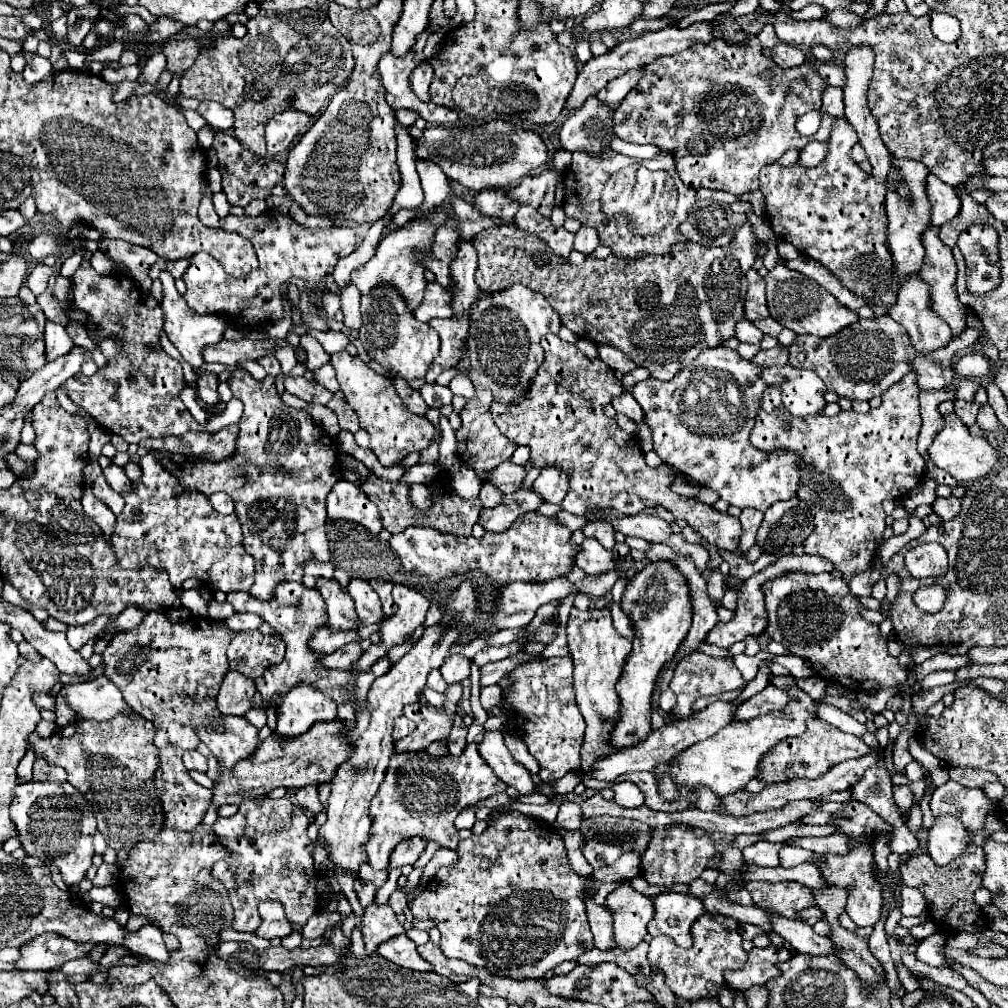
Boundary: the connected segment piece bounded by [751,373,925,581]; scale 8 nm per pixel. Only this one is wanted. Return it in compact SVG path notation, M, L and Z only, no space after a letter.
M907 373L901 381L897 381L887 393L883 393L883 403L877 409L857 417L855 411L841 411L835 417L825 415L805 415L793 417L781 403L779 385L771 385L763 391L763 399L755 417L755 425L751 429L751 443L757 449L795 449L801 453L803 461L811 467L803 471L803 483L799 487L799 497L811 505L815 515L815 531L805 539L805 553L819 553L829 559L841 573L843 579L849 581L851 575L863 571L875 557L875 549L881 543L881 535L885 529L885 511L881 503L885 499L897 499L909 493L923 477L925 461L917 451L917 435L921 429L919 415L919 385L917 373Z

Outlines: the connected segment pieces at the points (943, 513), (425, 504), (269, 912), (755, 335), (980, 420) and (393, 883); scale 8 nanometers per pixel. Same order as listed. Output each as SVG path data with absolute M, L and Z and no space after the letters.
M937 497L935 501L933 501L933 513L935 515L939 515L943 521L951 521L957 513L959 513L959 509L961 509L961 499L957 499L957 497Z
M423 483L411 485L411 503L413 503L417 509L423 509L423 511L431 507L431 495L429 495L429 489L427 489Z
M265 901L263 905L259 905L259 913L263 917L263 925L255 931L259 937L263 939L285 939L287 935L293 933L291 925L287 925L285 913L281 905L275 905L275 901Z
M741 319L737 325L735 325L735 337L741 341L741 343L753 343L753 345L759 345L761 339L763 339L763 333L747 319Z
M989 403L981 405L979 415L977 415L977 425L979 425L985 433L989 433L989 437L997 435L997 431L999 431L999 419L995 417L995 413L993 413L993 409L991 409Z
M399 868L392 869L388 874L388 880L377 891L375 902L379 905L388 904L391 894L397 890L397 880L401 876Z

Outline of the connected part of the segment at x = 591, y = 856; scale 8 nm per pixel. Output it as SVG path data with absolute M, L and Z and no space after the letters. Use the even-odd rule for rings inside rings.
M591 817L581 825L585 837L583 855L593 869L615 863L621 853L643 853L649 843L649 825L621 817Z

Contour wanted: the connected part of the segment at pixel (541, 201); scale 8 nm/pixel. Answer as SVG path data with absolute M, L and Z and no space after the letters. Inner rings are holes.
M549 169L542 173L533 173L523 177L521 185L511 189L511 197L521 205L531 205L539 209L545 217L551 217L554 205L555 190L562 172Z

